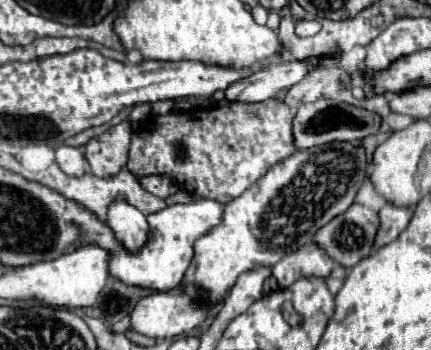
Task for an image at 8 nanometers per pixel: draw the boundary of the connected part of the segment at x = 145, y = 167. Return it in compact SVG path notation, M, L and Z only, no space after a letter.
M264 100L256 104L232 102L228 106L210 110L168 112L164 116L156 116L148 128L132 134L126 166L138 178L162 174L172 178L192 196L212 198L228 204L232 198L238 198L246 188L250 188L258 178L262 178L276 162L288 158L294 150L296 146L292 142L292 114L282 100Z

